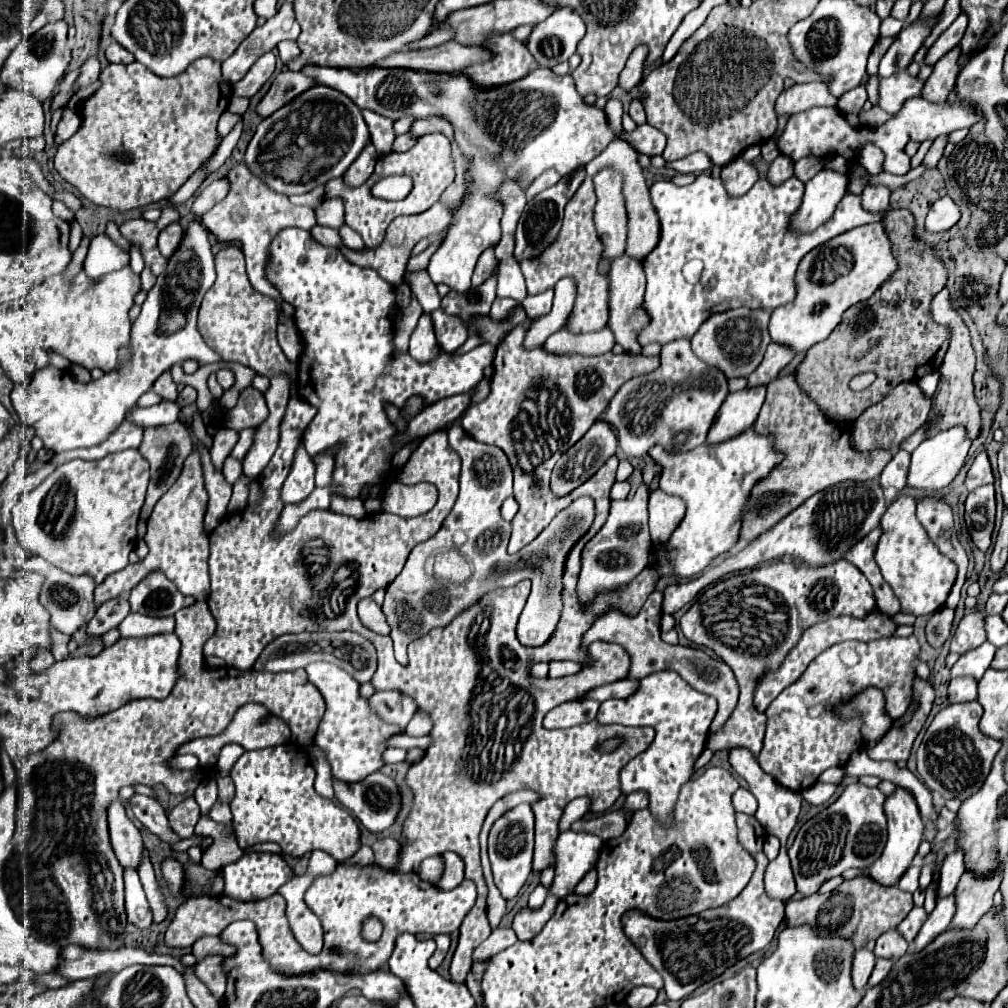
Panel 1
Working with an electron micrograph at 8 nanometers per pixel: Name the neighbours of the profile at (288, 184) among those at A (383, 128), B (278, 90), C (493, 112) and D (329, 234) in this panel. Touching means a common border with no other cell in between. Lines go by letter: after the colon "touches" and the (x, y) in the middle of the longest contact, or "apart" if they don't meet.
A: touches (366, 126)
B: touches (290, 100)
C: touches (341, 92)
D: apart

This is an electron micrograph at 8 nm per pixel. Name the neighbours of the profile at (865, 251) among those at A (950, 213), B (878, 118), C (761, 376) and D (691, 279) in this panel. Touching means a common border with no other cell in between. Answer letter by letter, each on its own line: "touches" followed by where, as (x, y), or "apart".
A: apart
B: apart
C: touches (783, 347)
D: touches (814, 248)

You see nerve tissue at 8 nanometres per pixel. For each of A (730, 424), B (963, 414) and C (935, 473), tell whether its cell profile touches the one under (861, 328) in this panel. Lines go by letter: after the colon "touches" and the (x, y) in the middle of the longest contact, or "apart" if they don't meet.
A: apart
B: touches (934, 320)
C: apart

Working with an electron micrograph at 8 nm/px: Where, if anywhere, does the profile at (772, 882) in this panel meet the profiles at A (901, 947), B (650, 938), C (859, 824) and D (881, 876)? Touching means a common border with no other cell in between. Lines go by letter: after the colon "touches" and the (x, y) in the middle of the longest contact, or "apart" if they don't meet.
A: apart
B: touches (765, 889)
C: touches (791, 869)
D: apart

